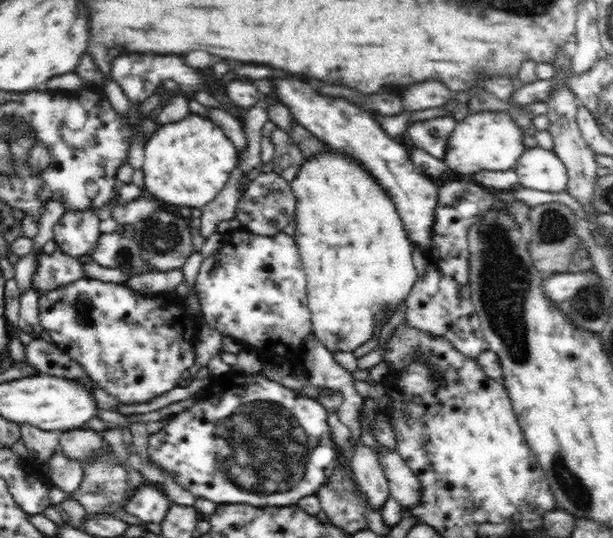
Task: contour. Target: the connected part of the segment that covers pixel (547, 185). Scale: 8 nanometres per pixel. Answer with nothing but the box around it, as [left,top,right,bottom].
[514,147,570,192]

